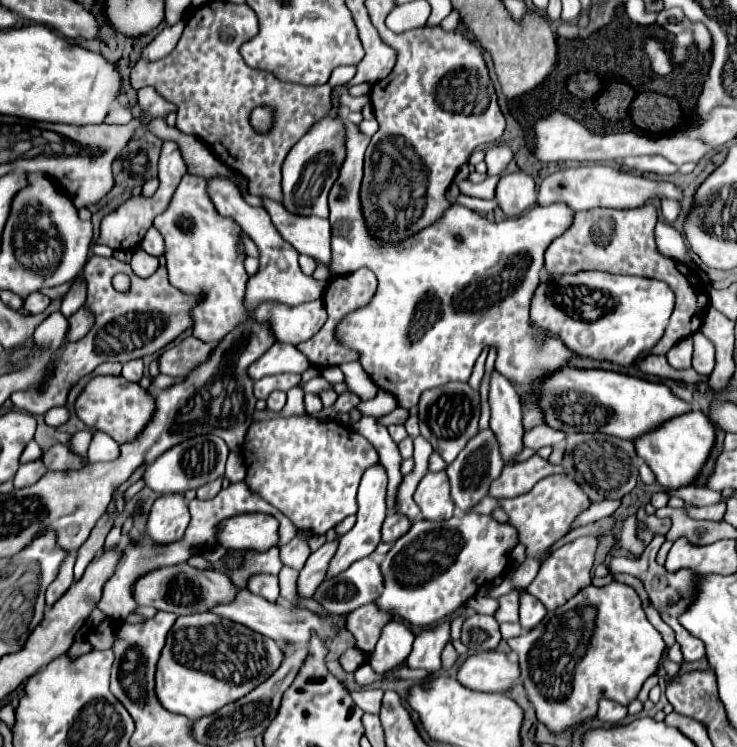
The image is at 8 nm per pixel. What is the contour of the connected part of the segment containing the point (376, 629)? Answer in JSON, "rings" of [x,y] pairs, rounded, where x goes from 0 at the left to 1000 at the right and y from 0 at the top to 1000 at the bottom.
{"rings":[[[502,807],[502,810],[494,810],[494,813],[488,813],[472,823],[469,842],[475,842],[480,847],[483,863],[488,871],[505,874],[505,869],[516,853],[516,845],[526,831],[532,831],[529,823],[513,818]]]}

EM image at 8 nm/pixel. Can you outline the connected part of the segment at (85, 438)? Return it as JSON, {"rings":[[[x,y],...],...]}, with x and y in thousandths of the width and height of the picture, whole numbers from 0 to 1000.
{"rings":[[[106,577],[100,585],[98,585],[98,604],[111,609],[117,614],[117,601],[122,596],[122,588],[125,588],[125,577]]]}

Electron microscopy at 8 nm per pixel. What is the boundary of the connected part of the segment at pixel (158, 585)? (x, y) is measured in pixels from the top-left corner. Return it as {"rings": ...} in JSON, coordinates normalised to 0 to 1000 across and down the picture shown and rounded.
{"rings":[[[250,756],[220,759],[195,772],[190,772],[182,783],[182,802],[187,810],[204,810],[214,818],[231,818],[239,823],[258,823],[258,821],[280,821],[288,818],[293,810],[309,810],[323,797],[326,786],[320,786],[312,772],[301,764],[271,764]]]}

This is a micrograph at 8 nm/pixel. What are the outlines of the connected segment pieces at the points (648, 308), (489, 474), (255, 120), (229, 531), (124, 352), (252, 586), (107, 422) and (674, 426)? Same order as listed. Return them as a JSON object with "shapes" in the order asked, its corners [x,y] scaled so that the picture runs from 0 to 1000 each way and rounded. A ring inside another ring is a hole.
{"shapes":[[[[792,363],[763,368],[749,379],[733,379],[722,400],[719,424],[735,443],[763,451],[773,467],[792,478],[855,489],[898,454],[912,414],[915,390],[898,376]]],[[[665,572],[651,574],[635,590],[632,601],[627,601],[627,606],[619,612],[619,617],[605,625],[611,649],[613,649],[613,668],[616,668],[619,679],[624,679],[627,684],[635,684],[638,679],[643,679],[662,660],[665,644],[670,644],[681,633],[681,628],[684,628],[684,617],[676,604],[676,588],[670,585],[670,577]]],[[[350,143],[342,149],[342,157],[339,157],[345,173],[350,175],[361,175],[366,167],[369,167],[369,157],[366,157],[366,146],[358,146],[358,143]]],[[[331,687],[301,700],[299,730],[307,735],[364,738],[377,732],[377,697],[364,687]]],[[[128,341],[117,352],[114,371],[119,379],[117,408],[130,422],[130,435],[114,454],[109,454],[106,459],[92,459],[79,470],[79,478],[73,481],[71,505],[57,526],[52,521],[16,526],[14,531],[16,539],[30,550],[41,550],[43,556],[60,556],[65,548],[76,542],[87,542],[95,521],[114,502],[125,499],[136,486],[141,483],[171,486],[195,475],[206,475],[217,470],[223,462],[228,462],[233,454],[239,454],[250,440],[261,438],[258,414],[266,408],[266,400],[233,384],[228,379],[228,365],[223,357],[214,357],[214,363],[206,371],[193,373],[179,363],[174,352],[166,352],[157,344]],[[160,363],[168,363],[171,368],[176,368],[179,384],[174,392],[160,392],[152,384],[152,371]]],[[[347,767],[336,775],[334,788],[339,788],[339,794],[353,797],[364,805],[377,805],[377,772],[372,772],[372,770]]],[[[166,502],[128,505],[103,537],[106,558],[122,574],[133,574],[149,582],[160,596],[168,596],[171,590],[182,590],[182,585],[187,585],[193,574],[198,574],[198,569],[204,566],[204,558],[209,558],[209,548],[212,548],[209,529],[204,529],[187,513],[171,510]]],[[[950,548],[915,558],[915,561],[904,564],[887,580],[879,580],[879,582],[863,588],[863,604],[879,620],[879,625],[887,631],[890,644],[898,652],[912,655],[912,657],[942,649],[942,644],[953,633],[958,617],[963,614],[969,596],[972,596],[972,574]]]]}

